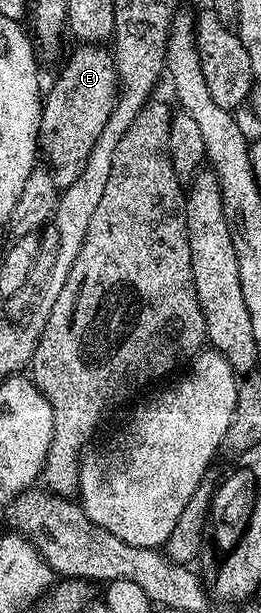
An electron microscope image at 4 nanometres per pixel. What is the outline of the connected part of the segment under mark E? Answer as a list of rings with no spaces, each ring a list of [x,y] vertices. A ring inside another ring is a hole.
[[[83,43],[79,50],[63,65],[63,70],[55,77],[51,90],[46,90],[43,101],[43,113],[39,116],[39,148],[42,156],[47,156],[46,168],[51,170],[55,184],[60,190],[67,189],[77,175],[81,175],[81,167],[89,159],[89,151],[93,151],[93,143],[101,136],[105,123],[109,123],[109,115],[115,106],[115,96],[119,93],[119,74],[115,72],[115,58],[95,43]]]

